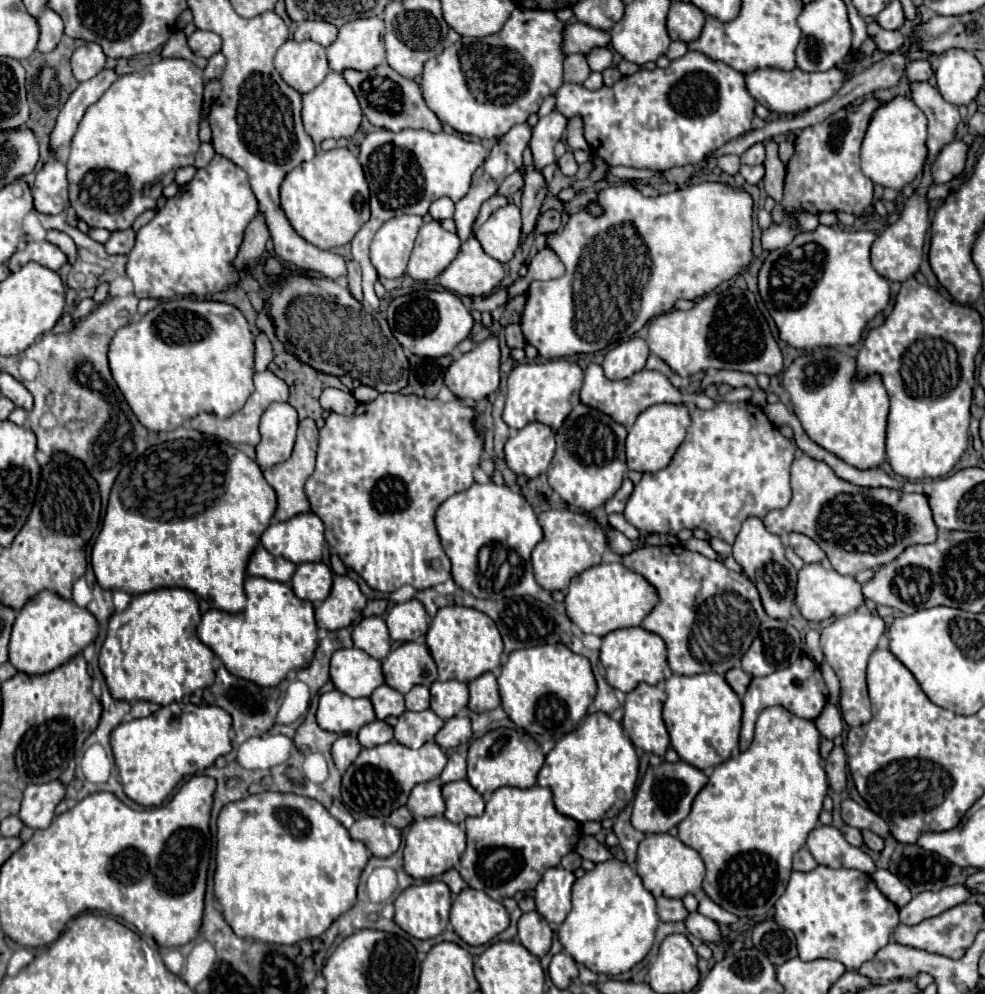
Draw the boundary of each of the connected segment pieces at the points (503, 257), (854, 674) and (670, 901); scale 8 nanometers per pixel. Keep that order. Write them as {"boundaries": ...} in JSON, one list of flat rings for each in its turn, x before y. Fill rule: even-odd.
{"boundaries":[[[515,204,495,210,489,220,475,232,483,250,499,260,509,262,521,244,521,212]],[[867,608,855,610,843,618,837,618,833,624,821,630,821,648,825,654,827,664,835,670,839,682,841,682,841,702,839,710,847,726,861,726,871,720,871,704,867,696,867,682,865,682,865,670,867,660,871,652,877,648,877,642,885,630,885,622,871,614]],[[661,896,661,898,656,899,657,904,657,914,659,914,659,918,663,920,663,922,675,922,675,920,685,920,687,918,687,910,685,910,685,906,679,902,679,900,675,900,675,898,665,898,665,896]]]}

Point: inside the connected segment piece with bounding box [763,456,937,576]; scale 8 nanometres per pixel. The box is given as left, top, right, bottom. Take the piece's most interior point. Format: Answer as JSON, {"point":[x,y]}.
{"point":[858,528]}

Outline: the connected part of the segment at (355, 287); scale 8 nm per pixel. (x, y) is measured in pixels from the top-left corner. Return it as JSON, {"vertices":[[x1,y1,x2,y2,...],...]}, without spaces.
{"vertices":[[351,260,351,262,347,264,347,268,349,268,349,276,347,276,347,280,349,280,349,290,351,290,351,294,353,294,357,300,361,300,361,298,363,298,363,294,361,294,361,268,359,268,359,264,357,264,355,260]]}

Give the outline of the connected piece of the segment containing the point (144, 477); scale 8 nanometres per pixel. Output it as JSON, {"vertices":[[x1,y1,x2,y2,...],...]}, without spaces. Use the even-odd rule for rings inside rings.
{"vertices":[[173,440,173,442,163,442,163,444,157,444,157,446,149,448,145,454,141,454,137,458,137,462,125,466,119,472,119,476,113,484,111,496,109,496,109,506,107,506,107,512,105,512,103,528,97,536,97,542,95,542,93,552,91,552,91,566,93,566,93,572,97,576,97,582,105,590,123,590,127,594,137,596,137,594,151,592,151,590,157,590,157,588,177,586,177,588,187,588,187,590,195,592,197,596,201,596,203,600,213,604,217,610,237,614,245,608,245,602,247,602,243,582,245,582,245,568,247,568,249,556,257,548,259,538,265,532,265,528,271,524,275,508,277,508,277,496,275,496,273,488,269,488,269,484,265,484,265,478,261,474,259,464,255,460,251,460,249,456,245,456,235,446,231,446,227,442,217,442,217,440,201,440,201,442]]}

